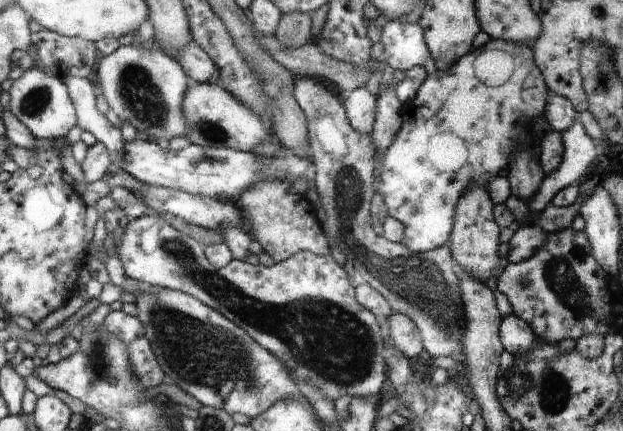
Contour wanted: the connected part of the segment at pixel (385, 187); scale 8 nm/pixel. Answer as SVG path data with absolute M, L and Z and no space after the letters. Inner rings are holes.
M391 20L384 28L377 49L388 65L394 70L408 71L413 67L423 67L427 78L423 81L415 99L402 104L405 115L393 142L382 155L378 182L375 191L382 198L387 214L403 223L403 242L413 252L429 252L448 244L455 223L457 203L469 188L487 188L497 179L499 173L507 169L513 149L519 145L521 131L511 125L515 117L531 117L535 123L546 109L550 95L548 85L533 60L528 46L492 39L482 48L471 51L460 58L447 70L435 68L432 53L425 43L425 33L418 24ZM499 49L515 61L515 70L508 82L499 86L487 86L474 75L473 55L481 51ZM451 131L467 146L467 161L457 171L443 173L429 159L429 139L435 133Z

